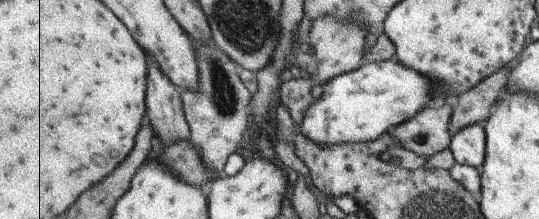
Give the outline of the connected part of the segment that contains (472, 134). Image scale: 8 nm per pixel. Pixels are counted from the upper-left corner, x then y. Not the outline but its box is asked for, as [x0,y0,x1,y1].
[450,123,488,169]

